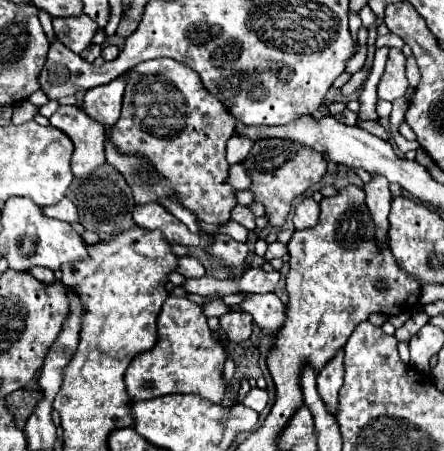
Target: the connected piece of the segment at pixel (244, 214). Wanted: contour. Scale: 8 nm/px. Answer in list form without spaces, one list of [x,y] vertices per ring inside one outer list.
[[[237,205],[237,207],[231,211],[231,219],[237,221],[237,223],[241,223],[241,225],[245,225],[245,229],[249,229],[249,231],[255,227],[255,217],[253,217],[253,213],[251,213],[247,207],[243,207],[243,205]]]

